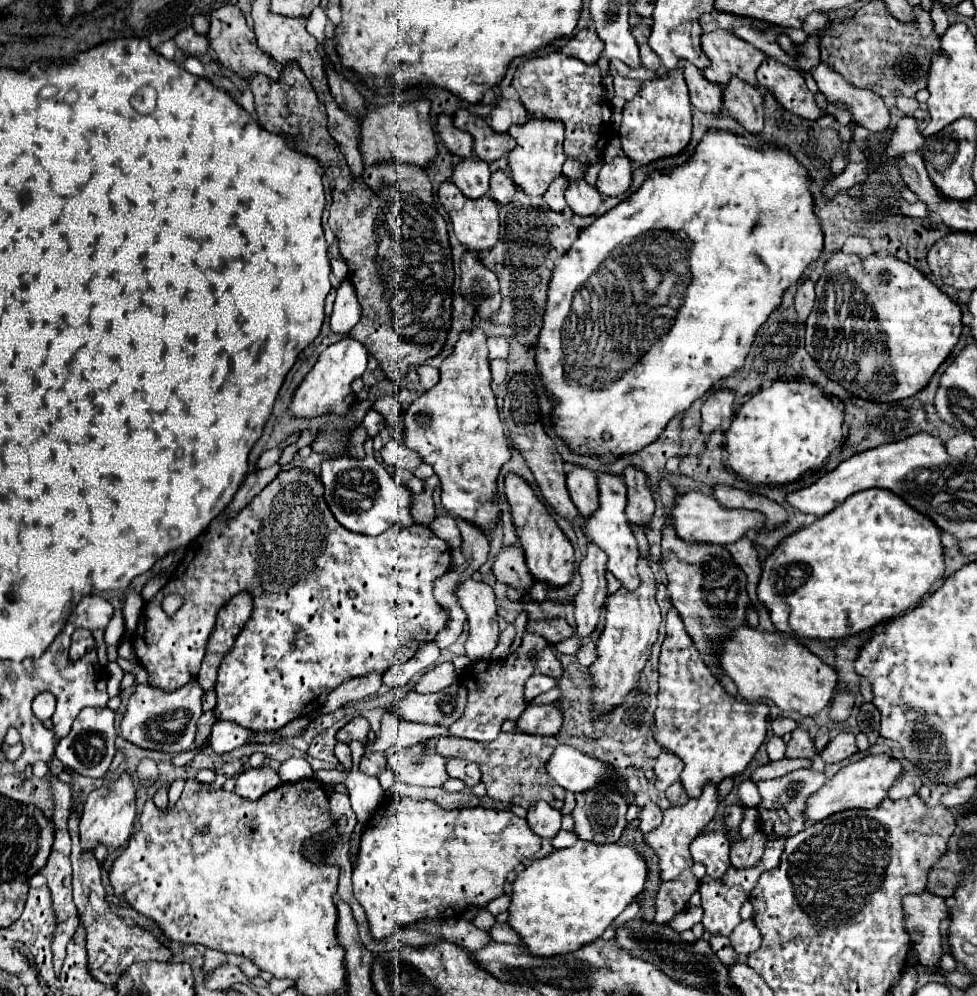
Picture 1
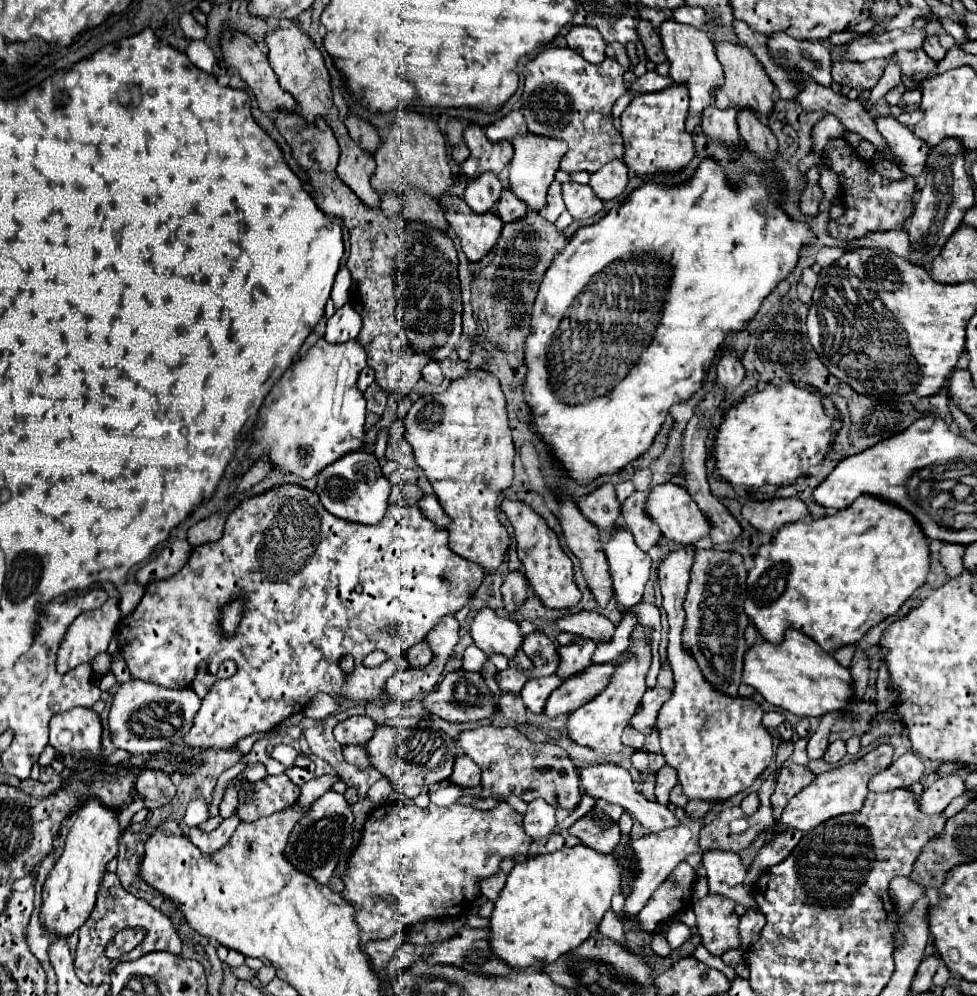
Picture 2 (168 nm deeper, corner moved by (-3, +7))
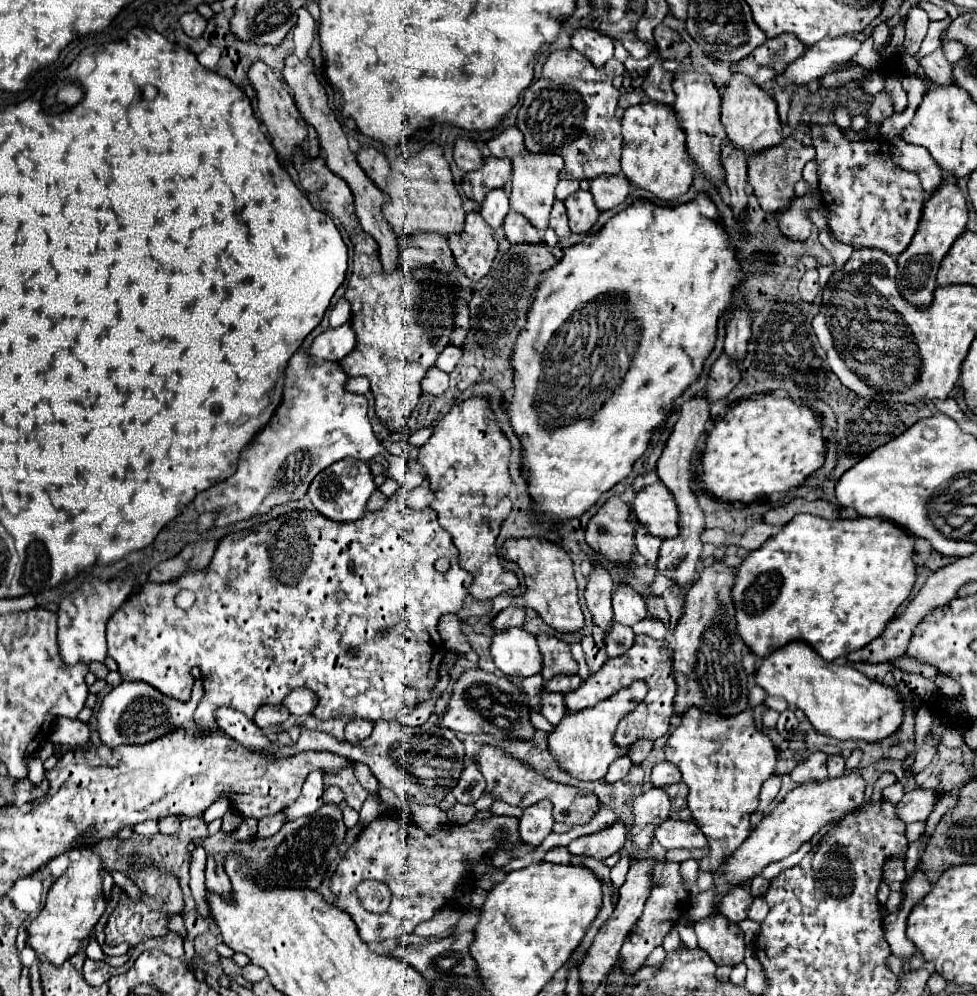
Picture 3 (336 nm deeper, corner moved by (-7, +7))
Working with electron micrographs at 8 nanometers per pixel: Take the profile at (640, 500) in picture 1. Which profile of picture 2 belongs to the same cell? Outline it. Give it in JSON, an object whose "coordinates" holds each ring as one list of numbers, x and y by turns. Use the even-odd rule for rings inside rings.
{"coordinates":[[635,490,621,506,621,516,625,520,625,526,635,536,635,542,641,550,649,550,653,544,659,542,661,530,657,530,657,524,649,514,645,514,645,496,647,492]]}

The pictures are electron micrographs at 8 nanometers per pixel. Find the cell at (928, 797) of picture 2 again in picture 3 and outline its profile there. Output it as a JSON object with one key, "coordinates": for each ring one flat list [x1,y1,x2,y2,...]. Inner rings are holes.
{"coordinates":[[913,790,903,796,903,800,897,804,897,818,901,818,905,824,911,822,923,822,933,812,935,804,939,802,939,796,935,790]]}

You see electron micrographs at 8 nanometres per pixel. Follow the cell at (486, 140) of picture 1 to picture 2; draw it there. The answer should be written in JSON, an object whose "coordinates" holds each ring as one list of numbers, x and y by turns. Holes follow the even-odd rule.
{"coordinates":[[469,124,469,128,463,132,463,138,471,150,471,156,461,166,467,178,477,178,483,172,499,174,513,158,513,144,489,142,489,138,485,138,485,126]]}

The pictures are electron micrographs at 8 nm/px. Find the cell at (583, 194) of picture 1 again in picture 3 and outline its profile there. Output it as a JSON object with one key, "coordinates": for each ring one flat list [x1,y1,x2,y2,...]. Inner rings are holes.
{"coordinates":[[585,190,571,194,565,200,565,208,567,208,567,216,569,216,569,228,573,234,589,232,591,226,599,218,599,210,595,208,591,194]]}

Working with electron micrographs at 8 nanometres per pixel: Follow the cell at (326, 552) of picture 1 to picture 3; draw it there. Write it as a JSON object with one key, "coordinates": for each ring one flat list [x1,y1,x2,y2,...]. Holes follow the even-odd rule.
{"coordinates":[[395,492,391,498,387,498,385,506,377,512,367,512,361,520,353,522,335,522,319,512,291,512,285,516,279,516,257,530,245,530,245,532,235,532,225,536,217,550,215,556,209,564,209,568,201,572,187,572,185,576,167,582,167,584,155,584,155,582,145,582,131,598,127,598,125,604,115,610,115,614,107,622,107,648,109,656,117,662,119,674,123,680,141,680,151,684,153,688,161,690,169,698,177,698,181,702,187,702,191,698,191,686,193,686,193,676,191,668,199,666,203,672,205,680,205,696,199,702,199,708,195,710,195,728,201,734,217,730,217,722,213,718,213,710,219,706,233,706,235,710,243,712,245,716,253,718,255,712,265,706,265,704,281,704,283,698,297,686,305,686,315,692,317,696,317,706,313,710,315,718,329,720,337,716,347,716,347,718,365,718,369,722,379,722,379,720,395,720,397,712,403,708,415,708,417,704,429,700,433,696,435,684,439,680,439,668,445,658,445,648,443,640,437,630,437,622,443,614,447,612,459,612,463,606,463,600,467,598,467,588,473,582,471,574,465,572,457,564,457,548,451,542,451,536,447,530,443,530,437,522,437,512,433,508,423,508,423,510,413,510,407,502,407,498,401,492],[441,556,447,556,451,562,451,568,447,572,437,572,433,562],[181,590,191,590,195,592,195,604,189,610,183,610,175,606,175,596],[351,648,357,650,357,654,351,654]]}

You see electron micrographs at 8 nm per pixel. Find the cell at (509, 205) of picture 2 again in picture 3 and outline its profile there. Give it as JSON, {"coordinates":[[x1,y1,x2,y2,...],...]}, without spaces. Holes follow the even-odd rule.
{"coordinates":[[509,212,503,224,503,232,505,238,509,240,509,244,521,244,521,242,529,242,529,244,537,244,543,242,543,234,541,230,533,228,529,224,529,220,525,220,521,214]]}

